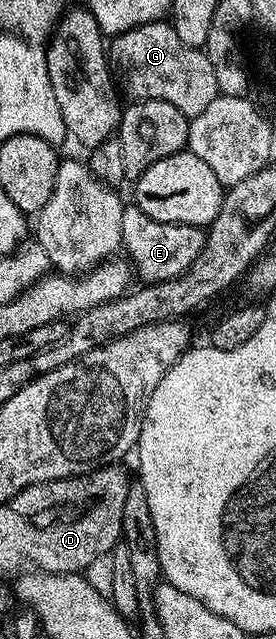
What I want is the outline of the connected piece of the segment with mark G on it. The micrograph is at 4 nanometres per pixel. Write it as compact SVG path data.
M155 20L111 37L106 55L115 83L125 97L129 96L129 101L170 102L170 106L178 109L183 116L191 118L202 114L202 110L206 110L206 106L221 95L208 53L186 46L171 23L164 20Z

